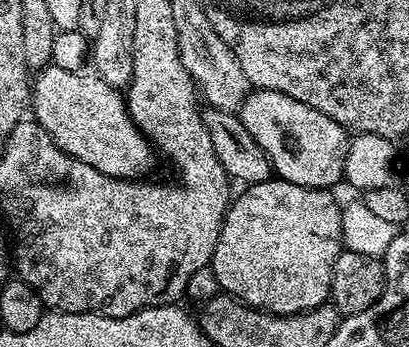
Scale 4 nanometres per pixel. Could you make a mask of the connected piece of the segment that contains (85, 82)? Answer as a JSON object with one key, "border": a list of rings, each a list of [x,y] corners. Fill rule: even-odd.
{"border":[[[50,66],[40,69],[40,71],[36,73],[35,79],[32,81],[31,112],[35,117],[35,120],[41,124],[43,130],[50,135],[50,138],[54,140],[57,146],[65,151],[67,155],[74,156],[74,158],[79,162],[86,163],[88,166],[93,166],[95,170],[102,171],[103,174],[115,176],[120,180],[135,180],[138,178],[145,178],[150,175],[148,172],[153,168],[153,156],[155,157],[155,148],[148,135],[146,135],[146,133],[139,127],[138,121],[134,120],[133,117],[129,115],[129,105],[126,97],[123,98],[121,96],[124,95],[122,95],[118,89],[111,87],[107,82],[103,82],[100,76],[96,74],[90,74],[85,70],[79,72],[68,72],[67,70],[59,70],[58,68]]]}

